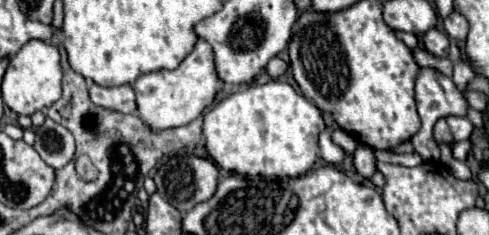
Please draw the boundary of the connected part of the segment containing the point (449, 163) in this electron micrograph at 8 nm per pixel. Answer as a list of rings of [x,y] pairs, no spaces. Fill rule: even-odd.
[[[438,143],[441,151],[440,161],[444,167],[456,178],[468,180],[472,178],[472,172],[462,161],[456,160],[452,155],[452,147],[445,143]]]

